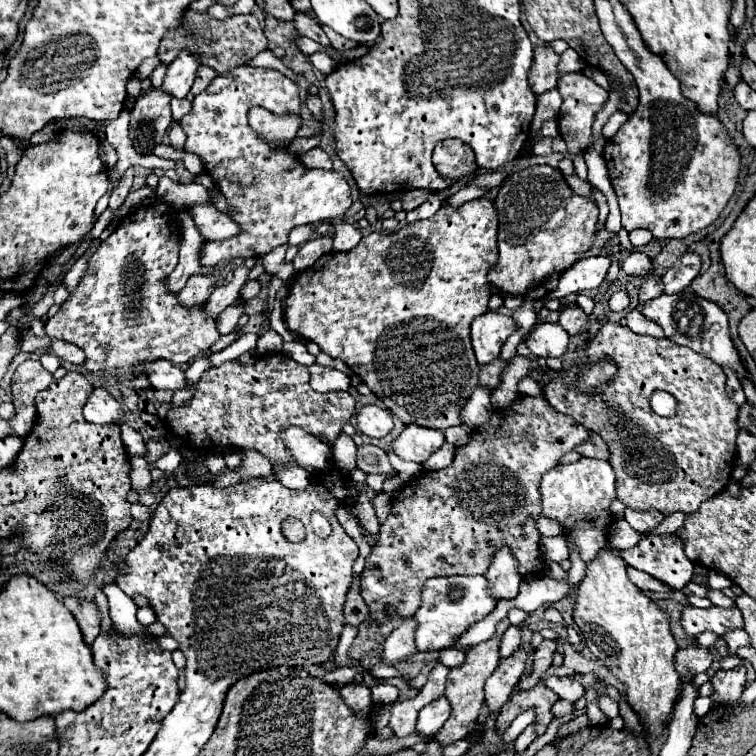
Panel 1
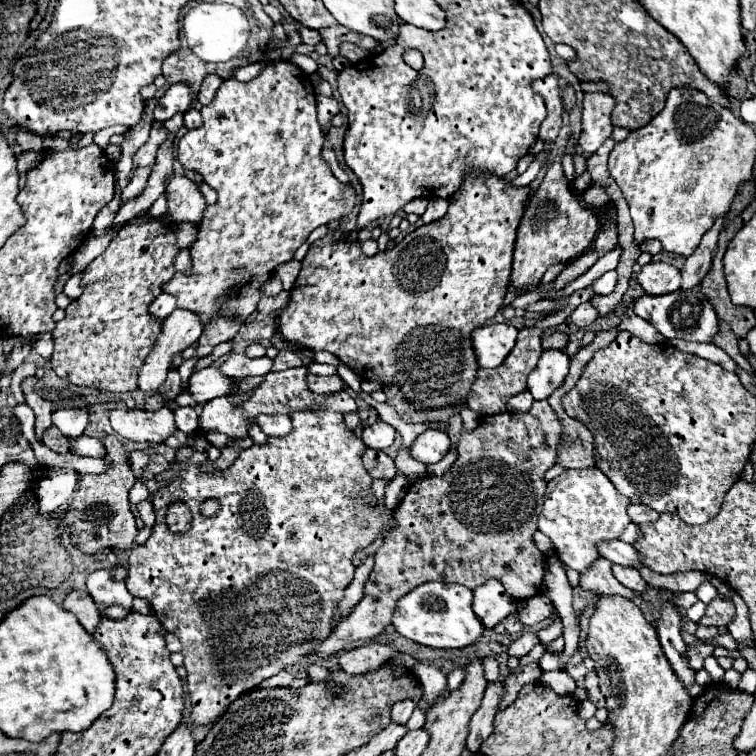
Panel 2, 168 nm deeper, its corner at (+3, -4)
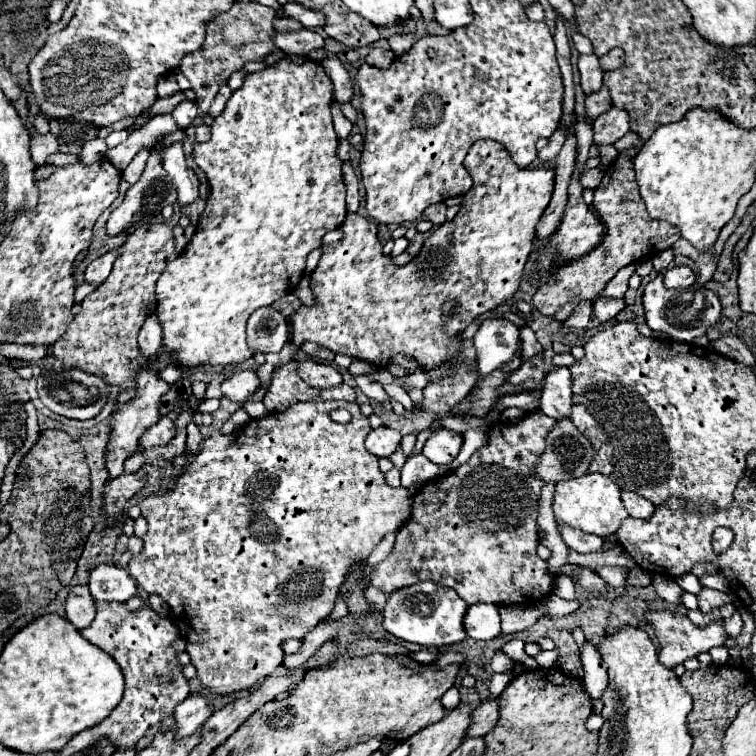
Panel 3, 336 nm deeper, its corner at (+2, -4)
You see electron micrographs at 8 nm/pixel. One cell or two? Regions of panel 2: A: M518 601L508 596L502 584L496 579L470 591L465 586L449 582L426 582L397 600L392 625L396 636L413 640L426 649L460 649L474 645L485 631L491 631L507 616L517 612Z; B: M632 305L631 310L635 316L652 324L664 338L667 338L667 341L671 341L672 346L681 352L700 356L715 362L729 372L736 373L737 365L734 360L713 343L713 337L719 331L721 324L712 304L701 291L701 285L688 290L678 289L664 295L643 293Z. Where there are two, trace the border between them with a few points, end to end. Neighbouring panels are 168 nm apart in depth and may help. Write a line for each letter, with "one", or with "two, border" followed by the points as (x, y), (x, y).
A: two, border (473, 591), (471, 607), (485, 630)
B: two, border (670, 340), (681, 338), (712, 343)

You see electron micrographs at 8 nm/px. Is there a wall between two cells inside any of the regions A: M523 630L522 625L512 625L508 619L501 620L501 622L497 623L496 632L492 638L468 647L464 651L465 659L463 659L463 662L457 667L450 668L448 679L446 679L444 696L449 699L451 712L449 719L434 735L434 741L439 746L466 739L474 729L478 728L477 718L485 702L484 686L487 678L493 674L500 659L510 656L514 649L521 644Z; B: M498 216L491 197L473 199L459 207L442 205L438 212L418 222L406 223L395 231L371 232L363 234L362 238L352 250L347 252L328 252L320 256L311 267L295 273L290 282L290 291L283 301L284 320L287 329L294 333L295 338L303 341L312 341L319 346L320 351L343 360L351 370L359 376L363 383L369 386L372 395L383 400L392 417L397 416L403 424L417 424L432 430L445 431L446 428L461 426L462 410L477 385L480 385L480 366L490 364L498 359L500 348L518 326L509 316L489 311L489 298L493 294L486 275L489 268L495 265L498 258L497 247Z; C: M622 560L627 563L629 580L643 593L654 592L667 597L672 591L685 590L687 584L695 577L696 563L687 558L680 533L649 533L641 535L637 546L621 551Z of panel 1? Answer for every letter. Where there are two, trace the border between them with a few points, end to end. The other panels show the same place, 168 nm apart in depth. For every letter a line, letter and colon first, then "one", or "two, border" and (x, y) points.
A: two, border (511, 624), (504, 631), (500, 639), (498, 647), (500, 658)
B: two, border (488, 311), (478, 315), (470, 323), (469, 327), (470, 344), (476, 361), (480, 365)
C: two, border (628, 565), (658, 579), (671, 591)

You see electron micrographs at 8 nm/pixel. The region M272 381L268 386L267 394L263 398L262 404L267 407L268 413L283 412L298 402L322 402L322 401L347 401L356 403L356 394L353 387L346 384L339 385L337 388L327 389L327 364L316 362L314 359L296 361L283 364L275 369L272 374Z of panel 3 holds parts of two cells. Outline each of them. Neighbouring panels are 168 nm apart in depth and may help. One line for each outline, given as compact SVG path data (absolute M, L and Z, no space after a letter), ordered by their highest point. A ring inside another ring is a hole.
M314 359L298 361L298 374L308 386L317 389L327 389L327 364Z
M291 359L275 369L272 381L268 386L267 394L262 404L267 407L268 413L283 412L298 402L347 401L356 403L356 394L353 387L346 384L337 388L317 389L308 386L298 374L298 361Z

